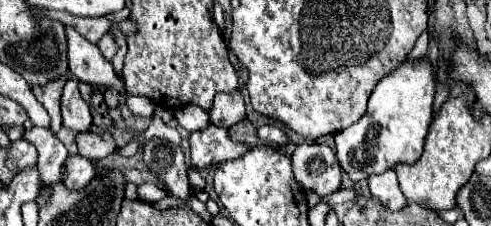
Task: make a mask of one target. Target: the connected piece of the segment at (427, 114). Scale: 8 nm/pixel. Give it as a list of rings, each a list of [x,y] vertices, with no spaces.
[[[421,56],[417,60],[405,60],[375,86],[365,116],[335,134],[339,164],[351,180],[359,182],[371,174],[381,174],[399,162],[413,164],[413,160],[419,160],[433,120],[435,82],[431,60]]]

